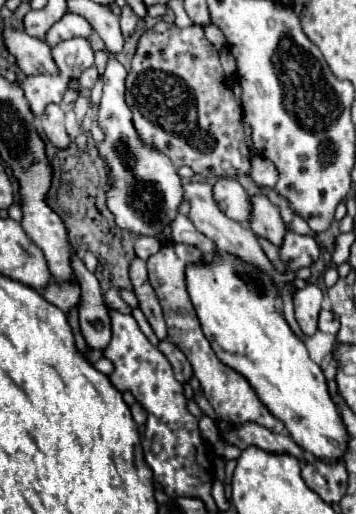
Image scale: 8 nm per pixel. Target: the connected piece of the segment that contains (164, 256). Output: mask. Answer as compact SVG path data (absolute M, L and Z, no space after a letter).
M166 244L160 248L158 254L150 256L148 260L148 276L150 276L150 284L160 300L160 306L164 310L164 318L166 318L166 326L168 326L168 338L170 342L174 342L190 360L194 376L198 378L204 396L208 398L208 402L212 404L212 408L216 410L216 414L222 420L230 420L232 424L240 424L240 422L256 422L262 424L264 428L272 430L272 432L284 432L284 424L274 418L266 406L260 402L260 398L256 396L256 392L252 390L252 386L248 384L248 380L244 376L240 376L238 372L234 372L232 368L226 368L218 356L212 352L208 340L202 334L200 322L196 318L196 312L190 304L188 292L186 292L186 284L184 284L184 266L190 262L196 262L202 258L202 252L196 250L194 246L186 246L186 244Z

